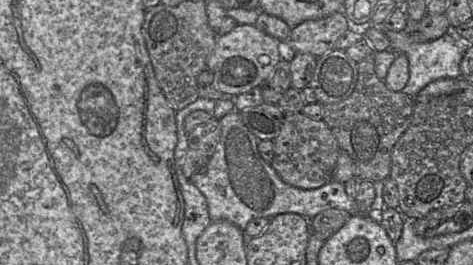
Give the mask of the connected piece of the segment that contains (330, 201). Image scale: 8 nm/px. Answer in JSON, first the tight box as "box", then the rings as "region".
{"box":[190,111,367,231],"region":[[[233,111],[231,113],[226,114],[223,116],[221,119],[219,119],[220,126],[221,126],[221,136],[219,143],[214,151],[214,153],[209,157],[208,160],[208,165],[206,167],[206,171],[204,173],[201,173],[197,176],[195,176],[192,180],[190,180],[199,190],[200,192],[204,195],[204,197],[207,200],[208,203],[208,213],[211,219],[211,222],[217,221],[217,220],[226,220],[229,221],[233,224],[235,224],[238,228],[240,228],[242,231],[244,231],[245,227],[247,224],[254,218],[260,218],[260,217],[265,217],[265,218],[272,218],[276,215],[283,214],[283,213],[296,213],[299,214],[303,217],[305,217],[308,220],[311,220],[313,217],[315,217],[317,214],[319,214],[322,211],[331,209],[331,208],[336,208],[339,210],[345,210],[348,211],[351,216],[355,214],[367,214],[367,213],[359,213],[358,211],[358,206],[357,202],[355,199],[351,198],[348,196],[348,194],[345,191],[345,183],[338,183],[335,181],[330,181],[329,183],[315,189],[300,189],[296,188],[293,186],[288,185],[284,181],[281,180],[281,178],[278,176],[276,171],[271,167],[269,163],[267,163],[260,155],[258,151],[258,141],[259,139],[256,138],[254,134],[252,134],[249,129],[244,125],[241,116],[240,116],[240,111]]]}

